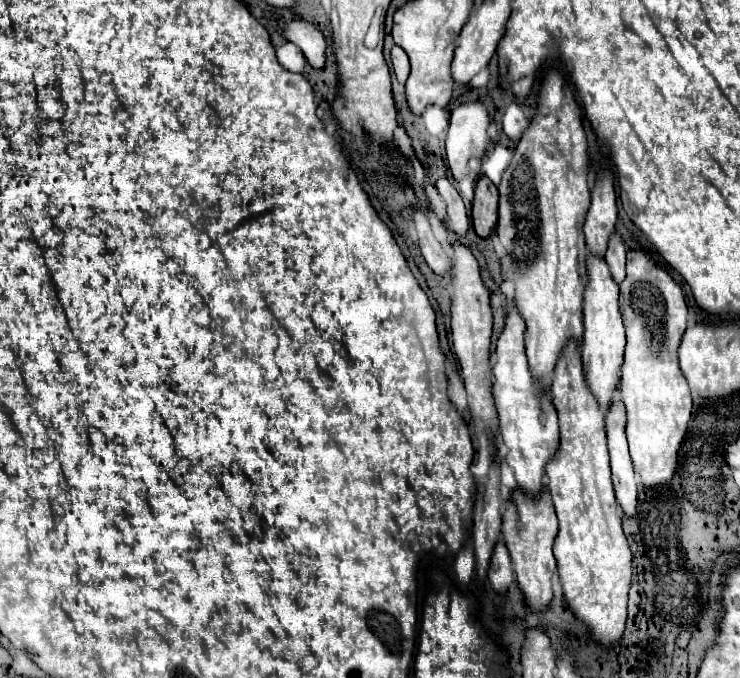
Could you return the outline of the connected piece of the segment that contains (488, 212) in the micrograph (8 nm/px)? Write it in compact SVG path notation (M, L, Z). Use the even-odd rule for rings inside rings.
M486 176L476 184L472 226L480 238L488 238L498 226L498 190Z

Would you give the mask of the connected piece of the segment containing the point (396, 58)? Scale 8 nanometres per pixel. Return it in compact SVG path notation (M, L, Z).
M394 46L392 48L392 66L394 66L394 72L396 72L398 82L404 84L406 78L408 78L408 72L410 72L410 64L408 64L406 52L400 46Z

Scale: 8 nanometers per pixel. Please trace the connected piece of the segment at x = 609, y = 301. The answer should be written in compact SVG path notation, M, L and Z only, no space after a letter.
M586 256L586 272L588 272L588 284L584 292L584 342L582 342L582 362L586 380L598 398L602 408L608 408L616 392L616 384L620 382L620 366L622 366L622 354L624 354L624 324L618 310L618 284L612 280L612 274L608 272L608 264L602 260L602 256Z

